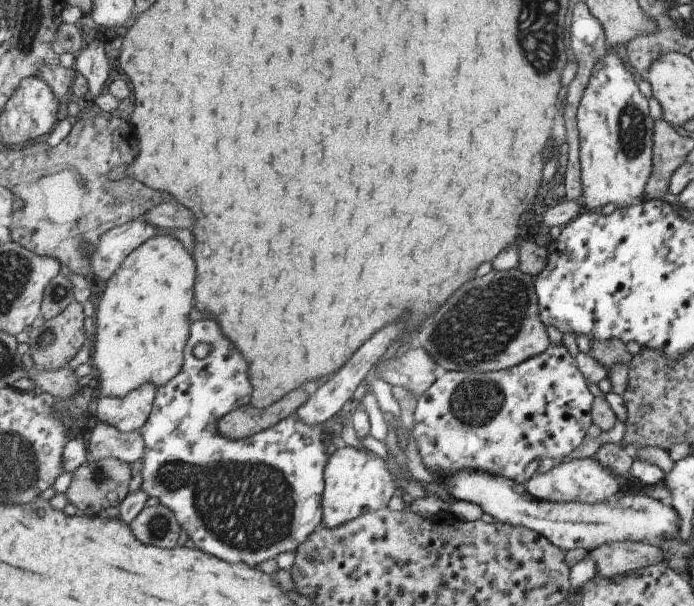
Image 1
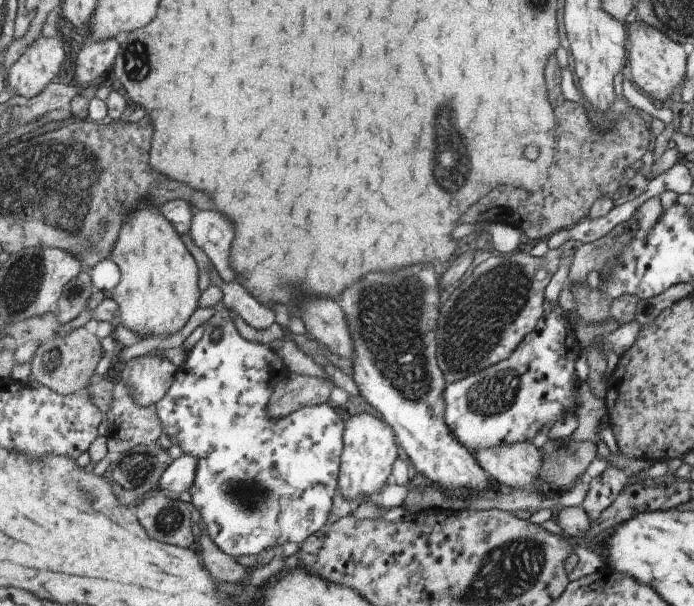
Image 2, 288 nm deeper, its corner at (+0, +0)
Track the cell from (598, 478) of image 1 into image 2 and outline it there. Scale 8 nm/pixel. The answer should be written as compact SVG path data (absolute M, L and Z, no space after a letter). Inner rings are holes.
M531 442L501 444L473 454L493 480L509 486L511 490L527 488L533 482L539 484L537 474L541 470L541 454Z

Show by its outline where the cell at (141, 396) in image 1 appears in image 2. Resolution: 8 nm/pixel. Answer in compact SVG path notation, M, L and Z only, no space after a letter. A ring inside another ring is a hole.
M155 350L143 358L133 358L131 362L123 364L119 372L119 378L135 388L133 392L137 404L153 406L159 404L177 382L179 368Z

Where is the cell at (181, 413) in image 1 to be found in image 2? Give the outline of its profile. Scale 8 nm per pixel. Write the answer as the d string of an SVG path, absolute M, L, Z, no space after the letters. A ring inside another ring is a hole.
M223 304L217 308L215 316L203 324L205 326L203 338L193 346L193 350L189 350L187 362L179 368L177 382L171 386L167 396L159 404L155 404L155 406L159 410L159 418L161 418L163 426L165 426L165 434L169 434L173 444L181 446L183 456L197 456L197 458L201 458L197 482L195 482L193 490L189 492L191 494L191 504L201 512L205 528L207 528L207 534L211 536L213 542L217 542L217 546L221 550L225 550L231 556L243 556L243 554L263 554L269 548L283 546L287 542L297 542L299 546L303 546L313 534L317 534L319 530L325 528L327 516L329 516L331 506L333 506L333 500L339 494L337 486L339 486L339 480L341 480L347 422L343 422L343 418L337 414L337 408L333 404L321 404L321 406L305 408L305 410L299 410L299 412L295 412L295 414L291 414L287 418L279 418L279 420L273 418L271 412L269 412L269 404L273 400L273 394L275 394L277 386L281 382L289 380L291 370L285 366L285 358L279 358L277 350L271 344L259 344L259 342L245 340L239 334L237 324L233 322L233 318L235 318L235 310L227 310L227 306L223 306Z

